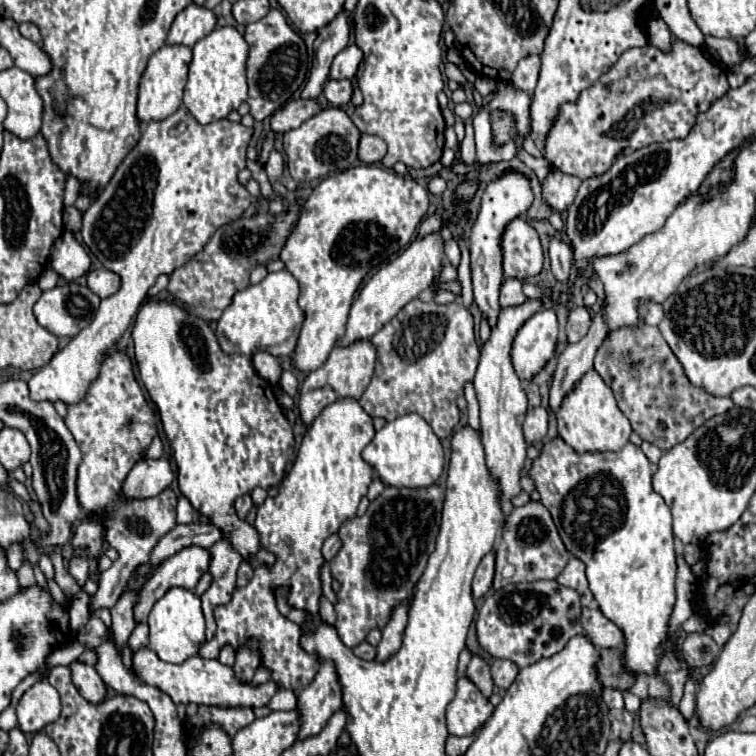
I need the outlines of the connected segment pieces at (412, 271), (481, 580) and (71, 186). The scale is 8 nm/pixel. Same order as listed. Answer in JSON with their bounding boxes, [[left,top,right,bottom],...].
[[337,234,443,346],[473,552,495,600],[63,178,81,206]]

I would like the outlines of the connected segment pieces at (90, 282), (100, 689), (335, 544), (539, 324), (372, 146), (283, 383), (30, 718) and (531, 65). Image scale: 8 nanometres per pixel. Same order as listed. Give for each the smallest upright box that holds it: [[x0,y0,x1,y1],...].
[[87,268,121,300],[71,662,107,704],[323,534,341,562],[511,310,559,380],[359,134,387,164],[279,370,299,396],[17,680,61,734],[511,54,541,94]]

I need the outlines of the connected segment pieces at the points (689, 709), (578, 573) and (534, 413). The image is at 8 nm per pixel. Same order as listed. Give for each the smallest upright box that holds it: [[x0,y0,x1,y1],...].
[[679,682,697,722],[557,558,593,606],[523,406,549,444]]

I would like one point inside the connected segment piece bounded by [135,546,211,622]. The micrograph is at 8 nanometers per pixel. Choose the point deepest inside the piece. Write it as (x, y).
(185, 568)

